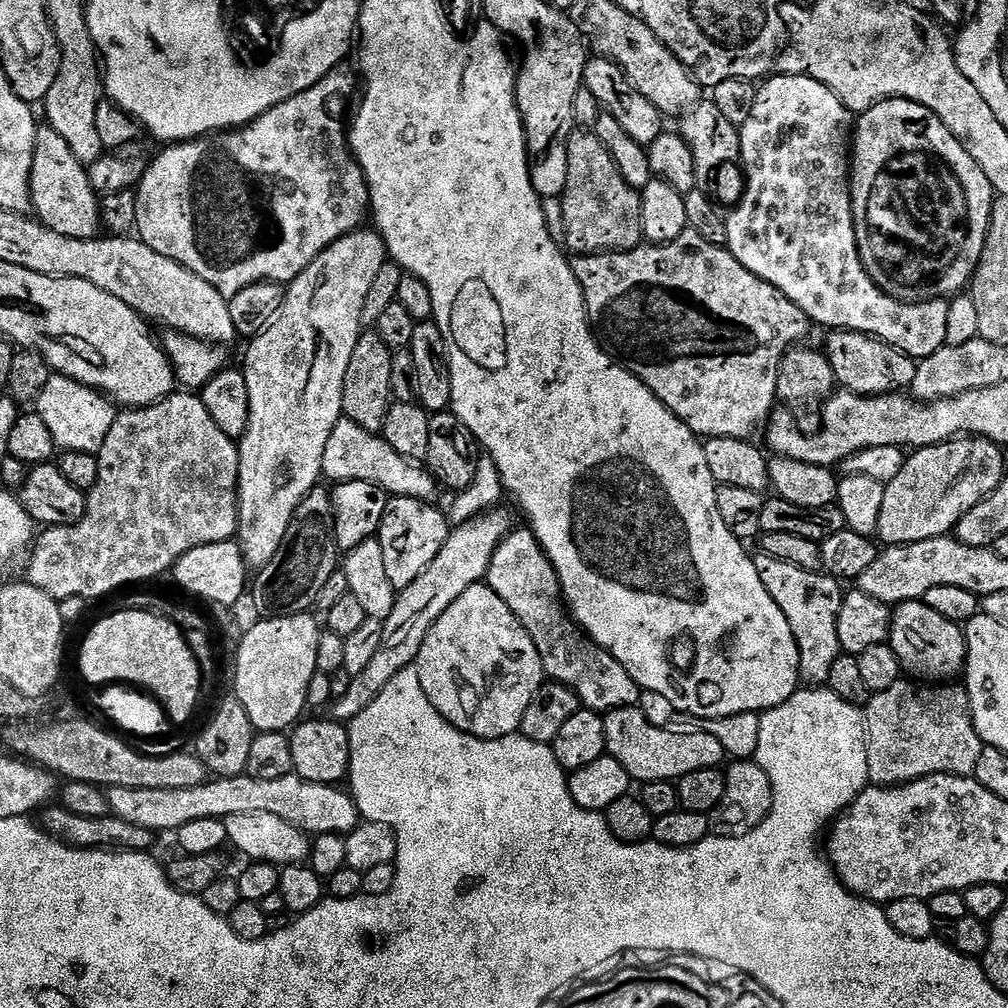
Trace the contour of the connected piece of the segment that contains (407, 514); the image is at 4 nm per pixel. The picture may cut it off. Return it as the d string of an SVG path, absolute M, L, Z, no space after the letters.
M393 496L386 506L386 514L380 523L378 539L382 546L382 559L386 565L386 578L390 578L396 589L410 586L430 562L434 562L438 550L446 542L450 531L450 521L443 511L436 509L435 503L415 500L405 496Z

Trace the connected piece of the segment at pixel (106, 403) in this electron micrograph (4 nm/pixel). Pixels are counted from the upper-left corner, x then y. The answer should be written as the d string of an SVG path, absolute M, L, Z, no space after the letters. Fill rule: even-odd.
M53 374L40 391L40 396L34 402L34 410L46 422L50 434L54 434L57 449L65 452L100 451L106 434L110 434L110 426L114 426L118 415L118 408L103 392L96 392L92 388L82 386L70 378Z

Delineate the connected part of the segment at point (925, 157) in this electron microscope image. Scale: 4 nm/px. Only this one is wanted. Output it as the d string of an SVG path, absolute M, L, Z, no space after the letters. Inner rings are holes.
M883 100L872 105L870 110L859 113L854 124L854 143L850 148L850 183L852 186L852 213L854 214L854 234L862 266L866 274L888 296L901 300L904 304L925 304L927 300L948 300L953 296L961 295L971 285L972 275L976 272L978 262L982 258L982 250L988 227L994 193L990 186L990 178L982 174L978 162L966 154L966 150L946 130L946 126L926 106L909 100Z

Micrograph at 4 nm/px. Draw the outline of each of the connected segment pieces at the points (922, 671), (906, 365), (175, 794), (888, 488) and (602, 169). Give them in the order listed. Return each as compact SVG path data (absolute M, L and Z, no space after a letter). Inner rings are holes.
M923 600L902 602L891 609L888 640L892 645L894 654L900 659L901 669L917 681L952 682L964 671L964 659L968 657L968 647L964 641L964 628L946 618L942 618L942 614L930 610L930 606L926 606Z
M832 330L827 336L826 355L836 375L837 385L843 391L859 396L890 396L911 389L917 361L905 352L891 348L885 340L877 340L861 332Z
M247 774L205 779L203 784L186 790L134 790L134 786L114 786L107 789L108 810L122 818L157 834L175 833L176 829L195 822L197 818L223 820L234 814L274 814L282 822L301 828L303 832L321 836L329 832L344 836L356 829L362 817L343 787L310 782L295 774L278 778L275 782L258 782Z
M975 436L915 449L905 459L894 482L884 486L882 514L878 514L876 526L879 543L909 544L949 535L956 523L1006 478L1004 456L1000 452L1003 452L1001 445Z
M576 130L568 139L566 190L560 200L565 227L563 247L569 253L597 256L599 252L629 252L644 240L640 192L618 174L610 150L602 146L595 131Z

